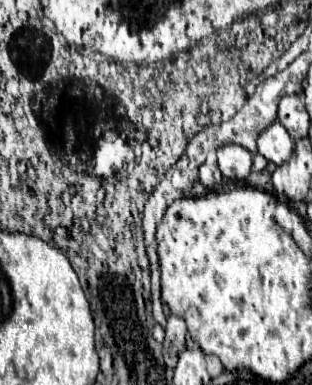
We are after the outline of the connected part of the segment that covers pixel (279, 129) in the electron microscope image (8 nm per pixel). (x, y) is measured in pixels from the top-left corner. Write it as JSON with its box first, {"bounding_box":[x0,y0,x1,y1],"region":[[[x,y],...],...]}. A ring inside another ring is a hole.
{"bounding_box":[258,122,294,164],"region":[[[274,122],[274,126],[266,128],[260,134],[258,150],[266,160],[274,164],[282,164],[294,154],[294,140],[290,138],[290,134],[280,122]]]}

